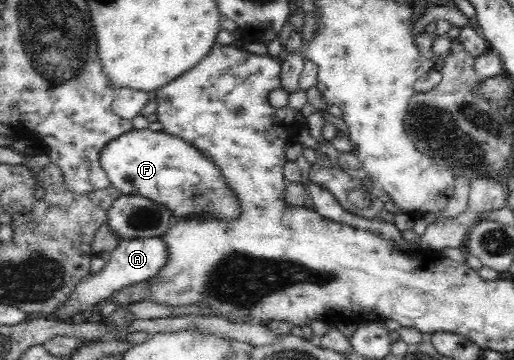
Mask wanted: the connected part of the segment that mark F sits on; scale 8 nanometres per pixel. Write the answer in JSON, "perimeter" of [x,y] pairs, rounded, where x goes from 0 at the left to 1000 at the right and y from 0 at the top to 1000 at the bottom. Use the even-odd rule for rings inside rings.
{"perimeter":[[[290,356],[259,358],[253,367],[208,394],[193,422],[193,453],[212,497],[212,511],[235,531],[237,542],[270,542],[323,572],[335,606],[362,606],[364,600],[416,600],[432,611],[453,611],[465,603],[469,575],[465,550],[438,514],[434,483],[411,453],[391,419],[379,414],[360,386],[342,381],[317,364],[294,364]]]}

